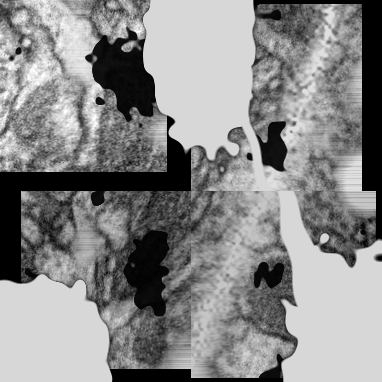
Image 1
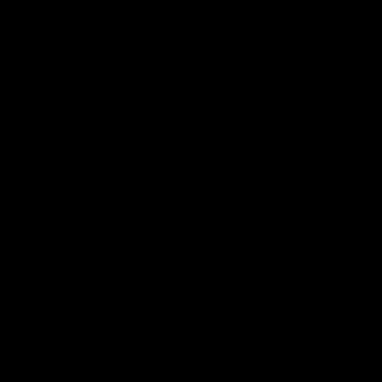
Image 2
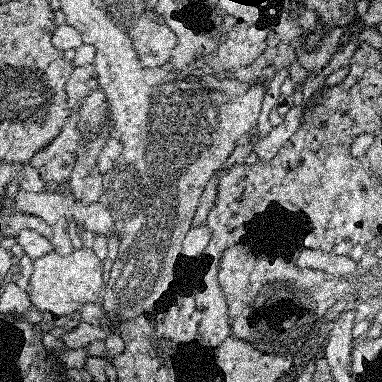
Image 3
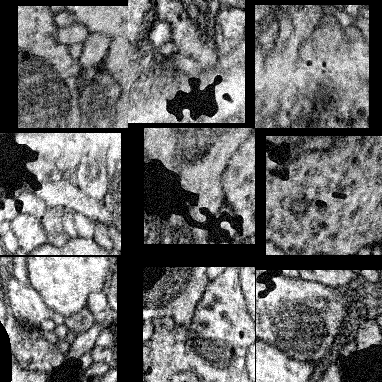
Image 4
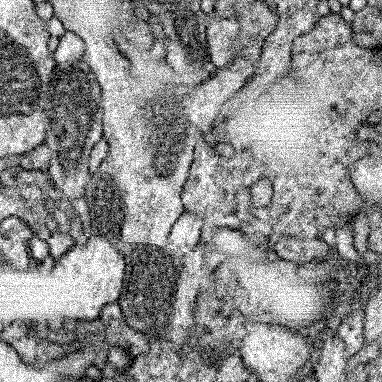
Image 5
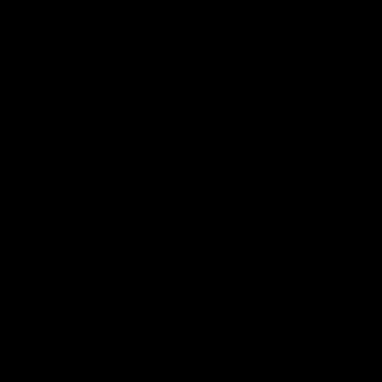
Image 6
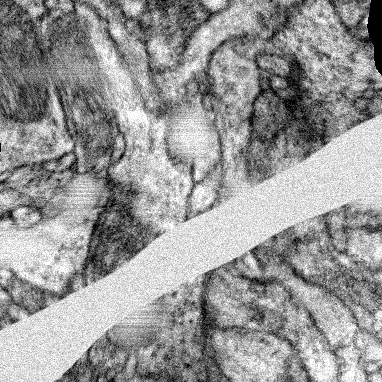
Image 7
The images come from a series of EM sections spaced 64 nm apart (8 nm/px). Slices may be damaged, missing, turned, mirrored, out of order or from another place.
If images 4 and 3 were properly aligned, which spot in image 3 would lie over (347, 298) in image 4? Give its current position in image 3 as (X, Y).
(338, 284)

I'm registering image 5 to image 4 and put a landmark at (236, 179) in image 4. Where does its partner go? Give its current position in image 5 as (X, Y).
(194, 190)

